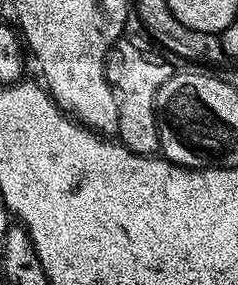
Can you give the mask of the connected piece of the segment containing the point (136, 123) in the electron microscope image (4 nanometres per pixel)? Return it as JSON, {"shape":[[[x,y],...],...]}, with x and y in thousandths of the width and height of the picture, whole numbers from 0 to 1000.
{"shape":[[[542,133],[487,140],[462,161],[437,207],[437,256],[462,302],[487,319],[496,358],[500,502],[525,505],[555,533],[601,547],[647,547],[672,533],[672,474],[655,439],[655,333],[689,291],[731,263],[731,235],[672,196],[618,196]]]}

